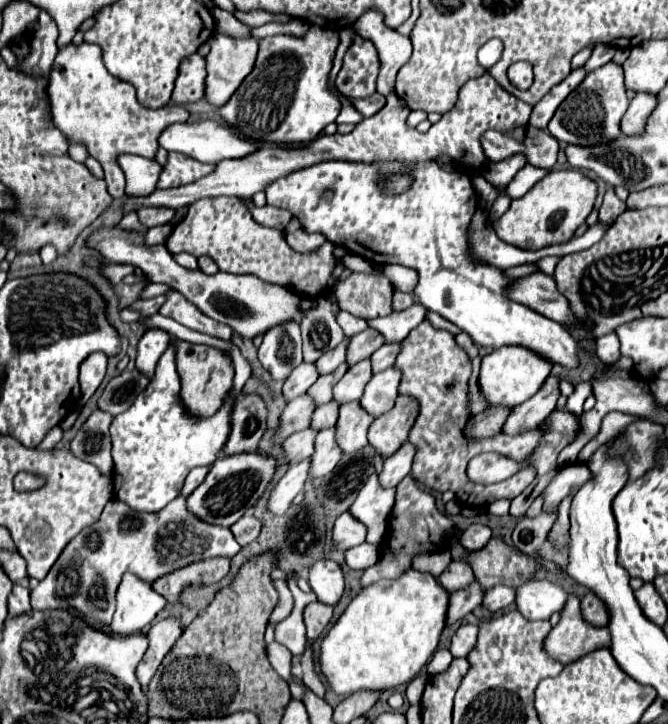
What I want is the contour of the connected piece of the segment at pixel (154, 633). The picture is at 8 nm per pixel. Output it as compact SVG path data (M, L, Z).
M168 616L166 620L152 624L152 628L148 630L150 646L148 646L148 650L146 650L142 662L138 664L138 670L136 670L140 684L144 688L148 686L148 682L156 674L158 666L162 664L164 656L170 652L170 648L180 638L180 634L182 634L182 622L178 616Z

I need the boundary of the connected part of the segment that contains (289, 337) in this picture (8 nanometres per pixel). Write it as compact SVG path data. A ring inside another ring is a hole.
M290 320L264 332L264 340L258 348L258 358L274 380L286 380L288 374L298 364L302 364L300 346L300 326L298 322Z

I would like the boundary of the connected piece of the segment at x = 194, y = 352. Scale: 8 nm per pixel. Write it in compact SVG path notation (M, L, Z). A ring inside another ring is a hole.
M172 338L172 344L176 346L176 364L178 364L180 380L182 380L180 396L184 406L188 408L190 414L212 416L218 410L218 406L222 406L224 394L232 388L232 378L234 378L232 360L218 348L190 344L178 338Z

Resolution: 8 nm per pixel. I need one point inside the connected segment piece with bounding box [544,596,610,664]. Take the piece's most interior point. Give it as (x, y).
(573, 638)

